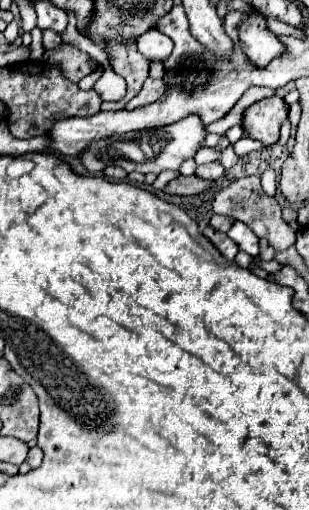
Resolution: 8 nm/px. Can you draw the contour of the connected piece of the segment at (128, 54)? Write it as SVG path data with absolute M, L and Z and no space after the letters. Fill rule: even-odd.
M128 41L124 45L112 45L110 47L110 55L112 59L112 69L122 75L128 83L128 93L125 97L117 102L103 101L101 111L116 111L124 109L126 103L138 95L138 91L142 89L144 79L148 77L148 61L136 51L136 43Z

